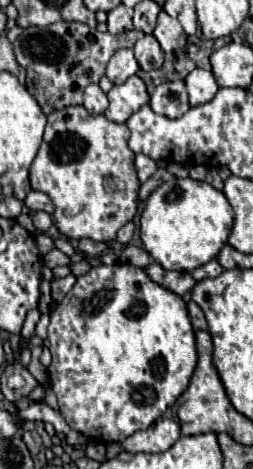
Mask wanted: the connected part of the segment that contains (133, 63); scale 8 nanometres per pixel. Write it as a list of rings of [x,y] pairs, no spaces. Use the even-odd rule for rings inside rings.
[[[119,49],[111,57],[111,61],[107,63],[107,77],[115,85],[125,83],[137,71],[139,71],[139,65],[137,65],[137,59],[133,57],[133,51],[131,49]]]

